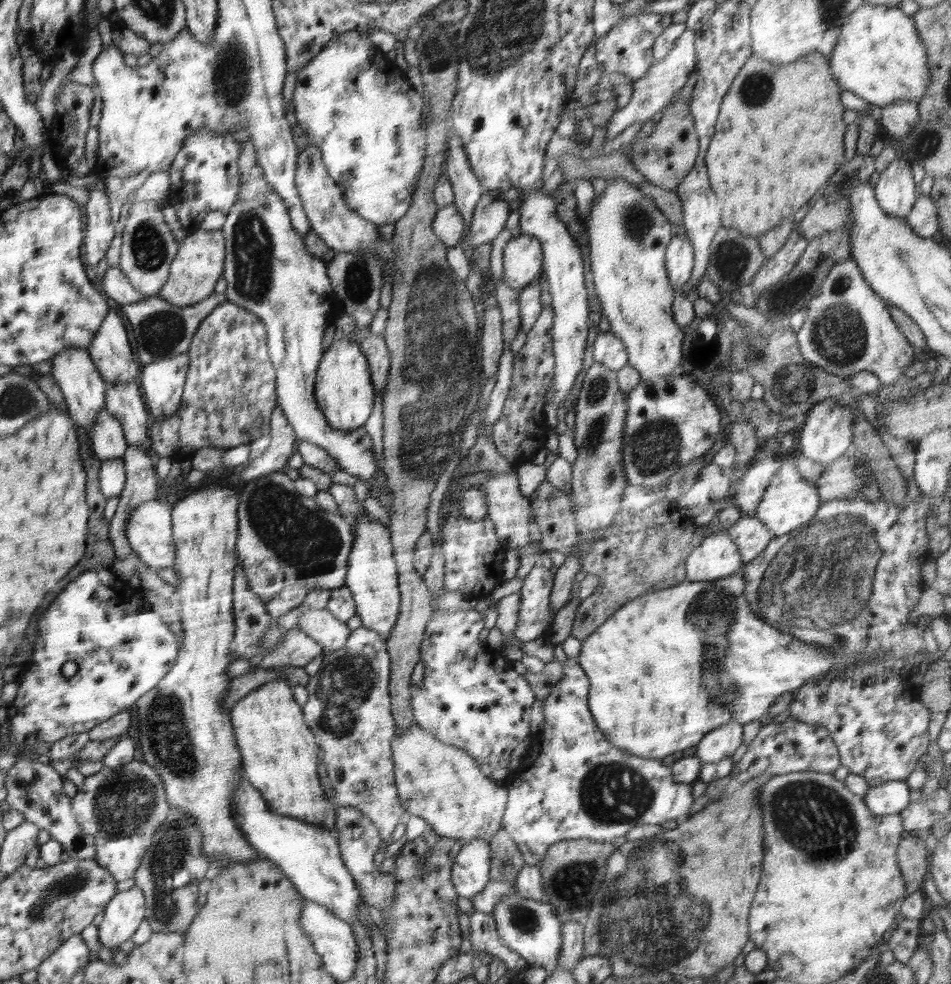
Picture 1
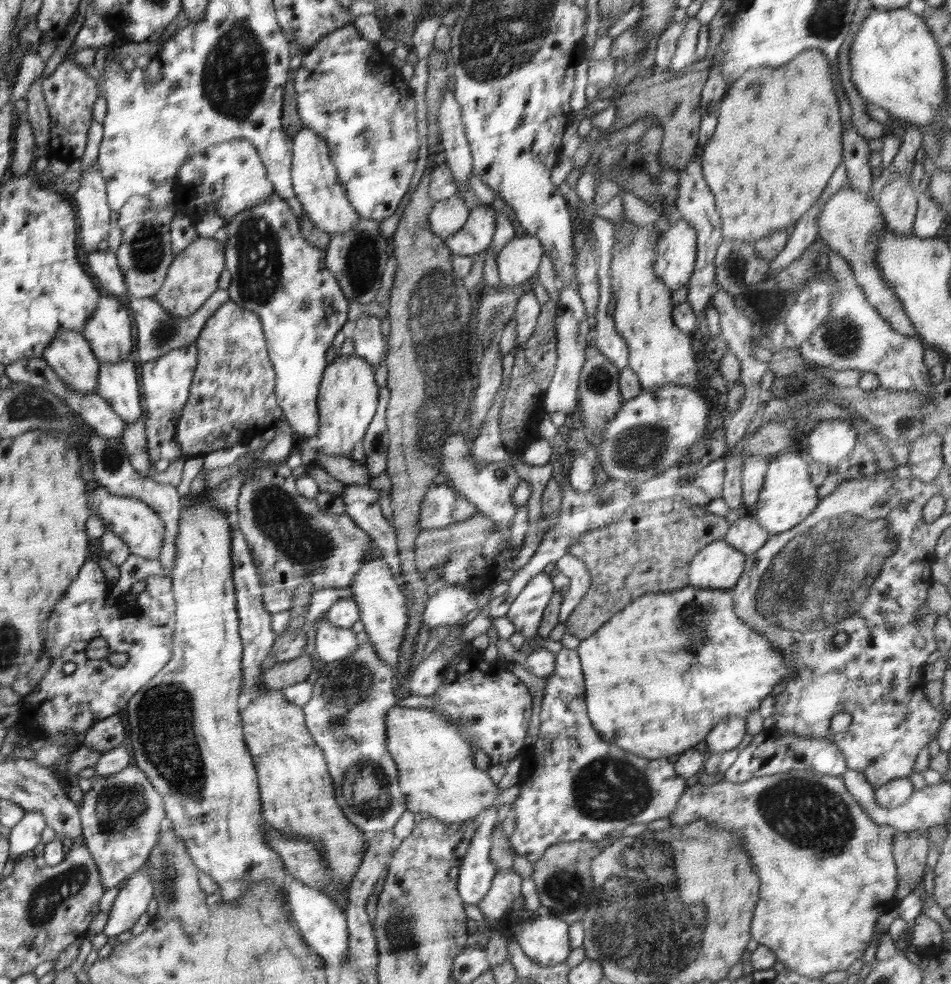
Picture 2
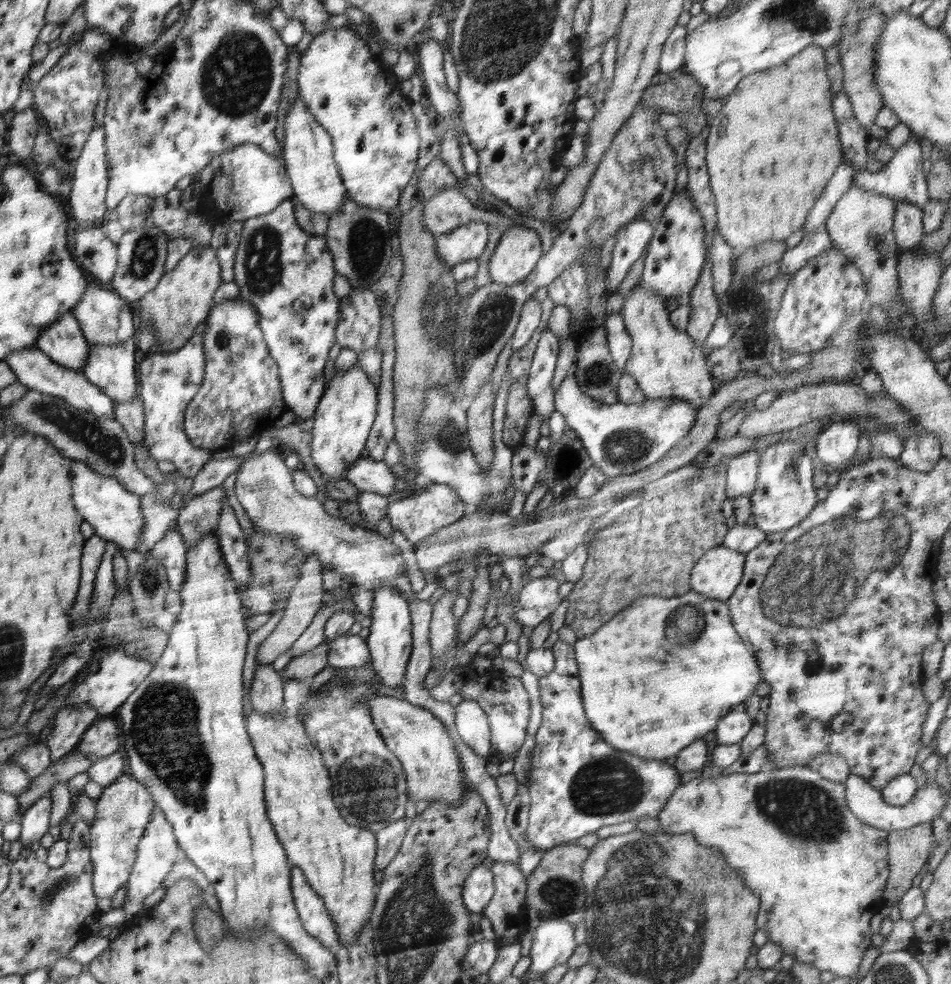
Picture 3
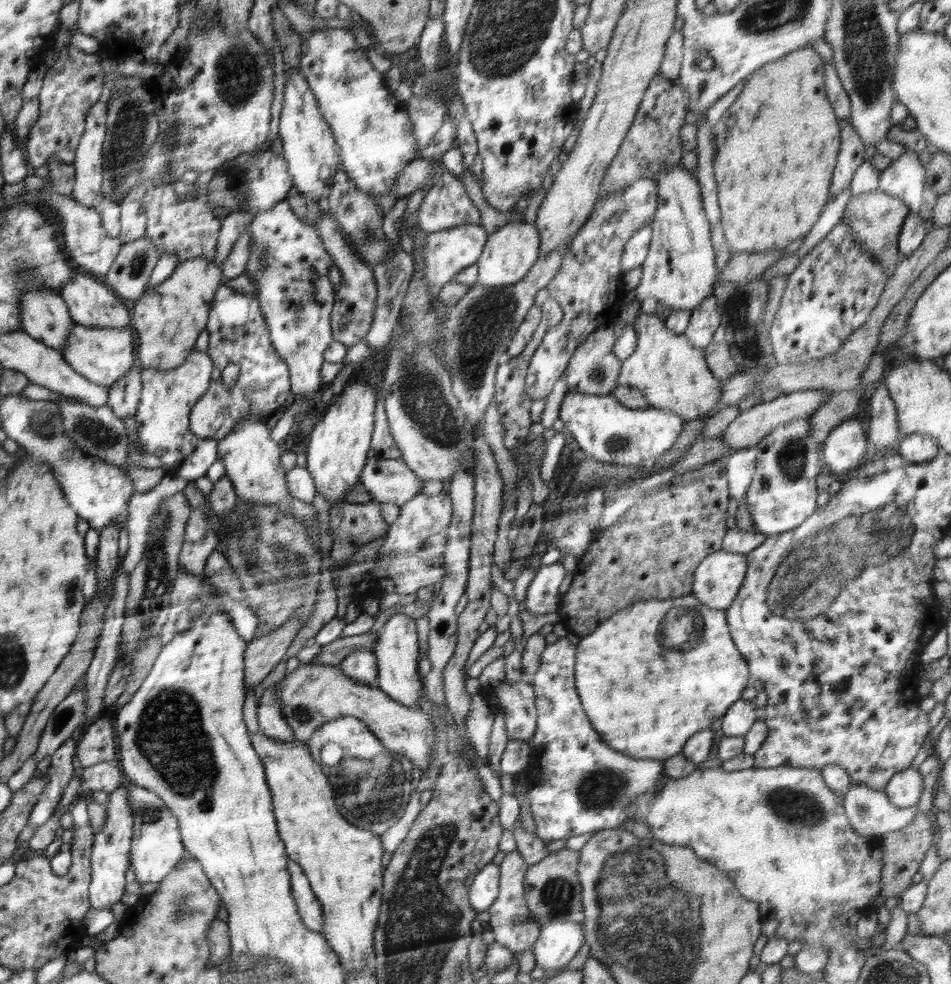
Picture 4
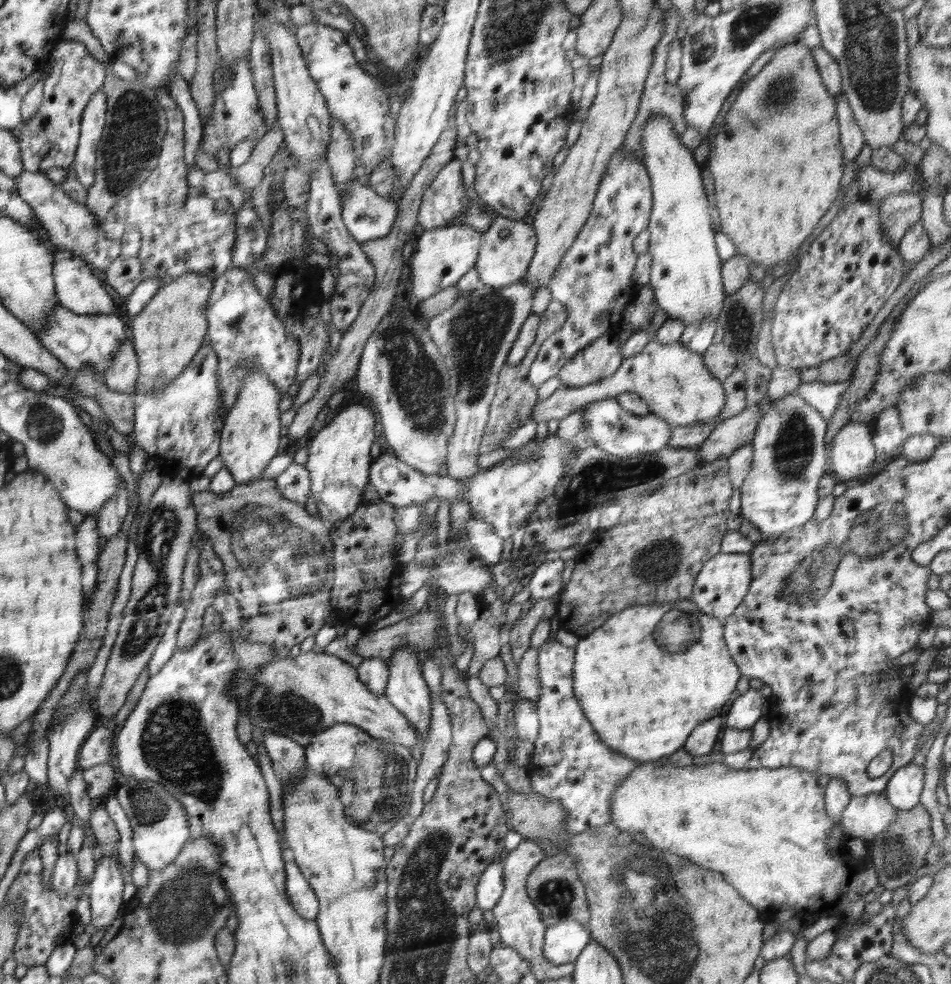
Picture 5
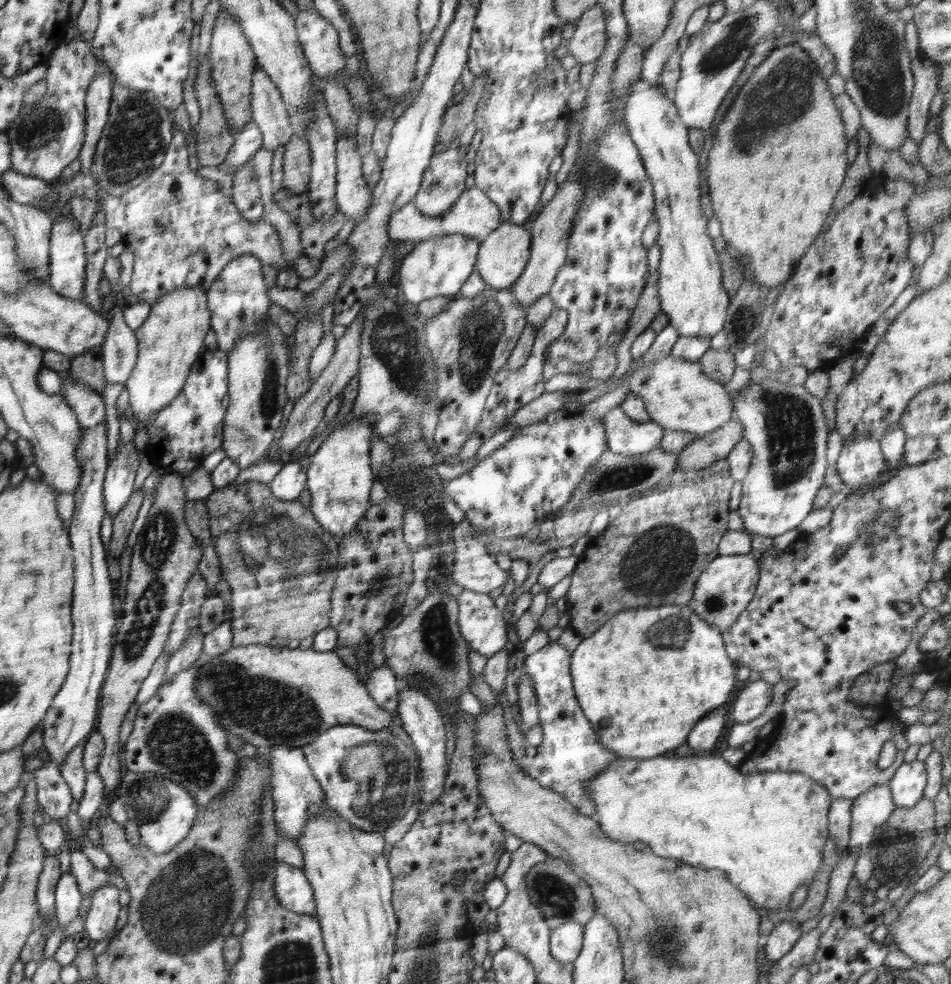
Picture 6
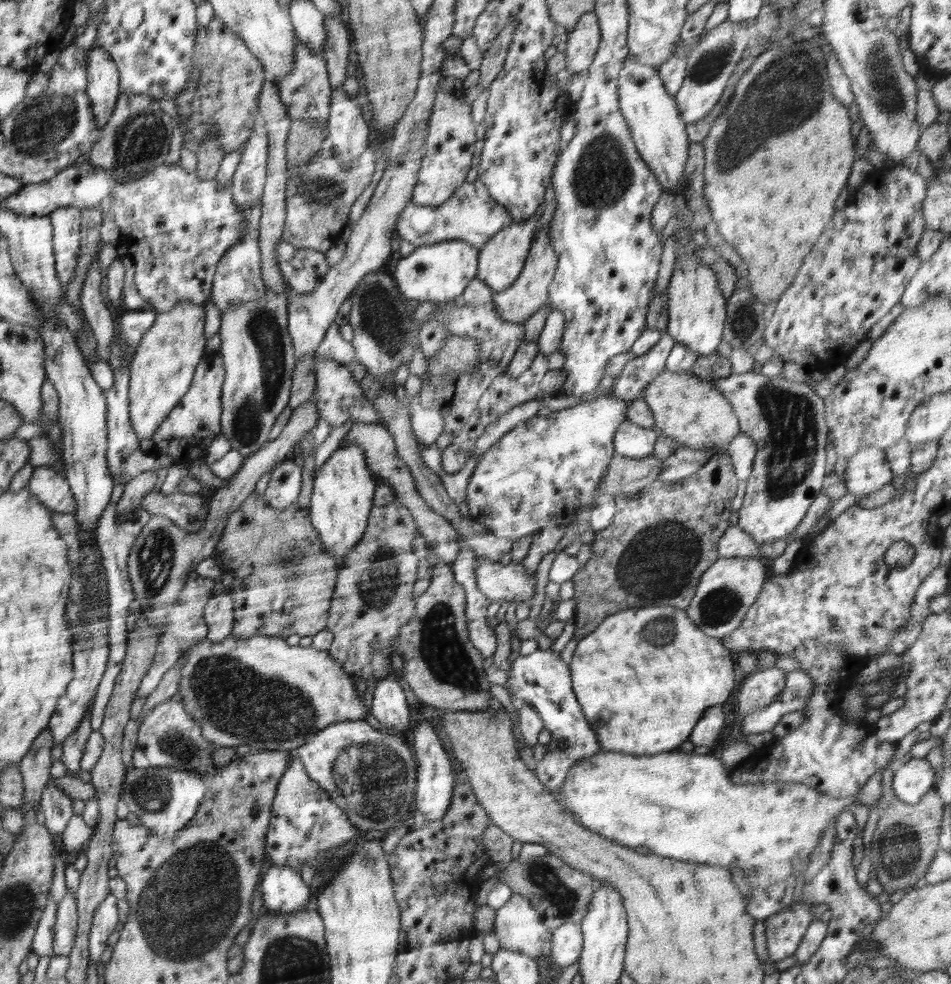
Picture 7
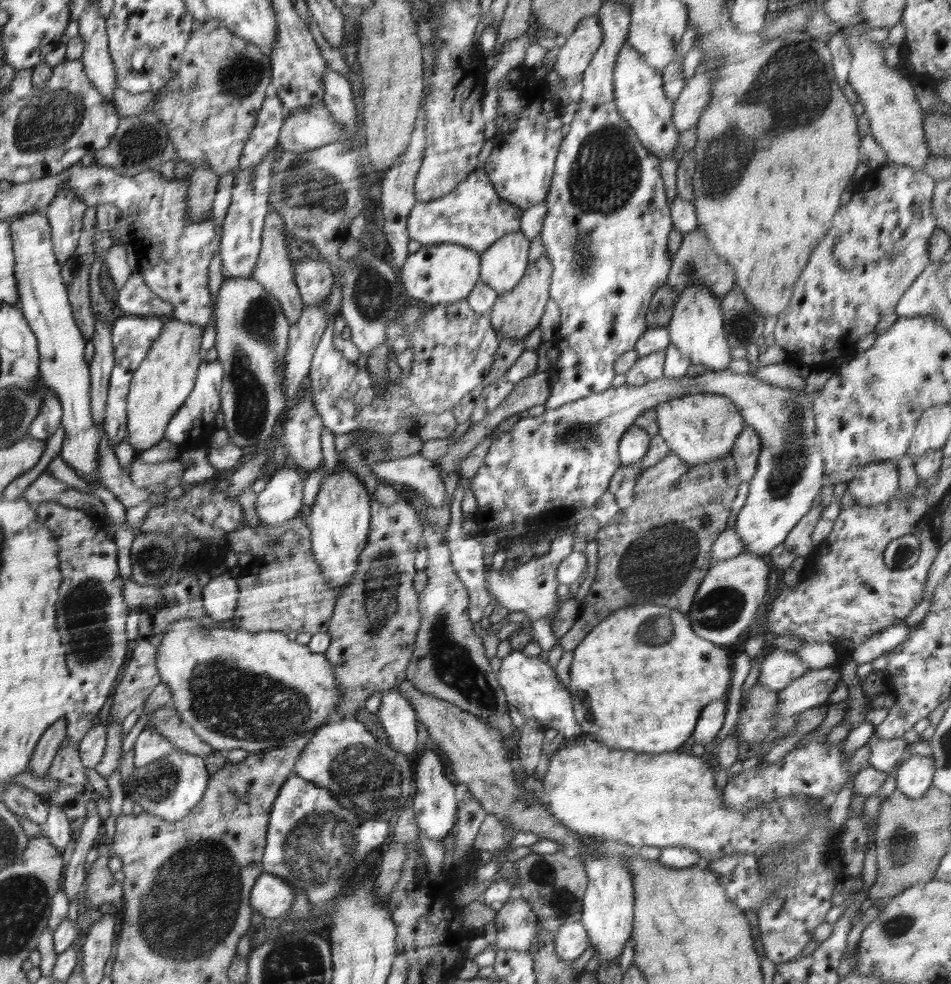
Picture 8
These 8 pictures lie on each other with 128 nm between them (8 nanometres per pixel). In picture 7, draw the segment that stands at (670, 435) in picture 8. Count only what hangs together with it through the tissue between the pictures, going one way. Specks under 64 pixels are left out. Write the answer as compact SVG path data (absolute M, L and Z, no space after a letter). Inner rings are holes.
M665 368L646 385L640 396L652 411L655 429L659 434L675 438L679 446L718 453L740 433L738 417L721 390L690 371L672 372Z

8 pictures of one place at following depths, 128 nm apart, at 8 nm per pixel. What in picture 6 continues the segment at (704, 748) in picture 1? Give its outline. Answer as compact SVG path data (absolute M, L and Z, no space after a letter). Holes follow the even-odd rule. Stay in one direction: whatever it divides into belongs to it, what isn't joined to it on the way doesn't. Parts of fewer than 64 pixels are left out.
M763 679L746 682L732 708L732 720L736 723L748 722L760 716L773 695L773 688Z

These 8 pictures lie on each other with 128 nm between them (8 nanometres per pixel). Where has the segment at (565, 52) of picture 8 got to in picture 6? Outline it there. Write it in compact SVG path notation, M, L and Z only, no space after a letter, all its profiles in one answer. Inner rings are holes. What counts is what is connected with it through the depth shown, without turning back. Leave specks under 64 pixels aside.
M592 6L575 23L576 30L566 43L570 54L580 63L594 62L606 47L606 22L600 6Z

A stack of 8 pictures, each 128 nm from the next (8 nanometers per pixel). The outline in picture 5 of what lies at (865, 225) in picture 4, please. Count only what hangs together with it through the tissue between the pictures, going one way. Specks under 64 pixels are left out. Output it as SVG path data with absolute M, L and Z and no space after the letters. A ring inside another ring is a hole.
M898 193L879 202L879 224L883 234L894 247L899 245L906 231L921 220L921 194Z

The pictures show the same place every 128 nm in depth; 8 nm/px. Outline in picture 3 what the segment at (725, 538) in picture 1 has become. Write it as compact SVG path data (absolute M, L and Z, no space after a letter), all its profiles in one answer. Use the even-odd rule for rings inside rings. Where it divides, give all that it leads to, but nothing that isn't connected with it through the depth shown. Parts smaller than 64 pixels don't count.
M723 544L715 546L695 562L690 575L690 589L726 604L742 580L744 567L744 553Z

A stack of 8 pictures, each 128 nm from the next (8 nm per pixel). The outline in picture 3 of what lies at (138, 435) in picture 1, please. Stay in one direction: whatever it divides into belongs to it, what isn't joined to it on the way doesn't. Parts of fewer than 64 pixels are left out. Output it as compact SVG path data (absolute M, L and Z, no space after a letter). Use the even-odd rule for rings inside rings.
M136 341L90 344L82 374L101 387L113 402L128 402L136 396Z

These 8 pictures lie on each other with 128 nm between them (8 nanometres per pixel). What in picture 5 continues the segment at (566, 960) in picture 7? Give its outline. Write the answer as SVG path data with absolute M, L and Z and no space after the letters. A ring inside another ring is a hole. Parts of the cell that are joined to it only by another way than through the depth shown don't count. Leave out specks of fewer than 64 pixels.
M570 919L556 922L546 929L542 957L556 965L573 964L588 945L589 936L586 925L581 922Z

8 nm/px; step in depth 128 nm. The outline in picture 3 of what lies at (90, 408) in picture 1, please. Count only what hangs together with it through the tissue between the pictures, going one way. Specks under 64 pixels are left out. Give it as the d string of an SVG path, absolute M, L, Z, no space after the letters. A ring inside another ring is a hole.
M72 312L52 322L39 336L36 347L54 362L74 372L83 372L89 358L90 344Z

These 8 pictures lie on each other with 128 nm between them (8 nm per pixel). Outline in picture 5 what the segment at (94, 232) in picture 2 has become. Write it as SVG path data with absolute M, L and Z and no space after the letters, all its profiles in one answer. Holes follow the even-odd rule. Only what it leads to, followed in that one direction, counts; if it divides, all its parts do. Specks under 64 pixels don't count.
M98 91L85 106L81 118L81 133L74 157L77 181L88 191L96 176L96 151L107 112L106 95Z

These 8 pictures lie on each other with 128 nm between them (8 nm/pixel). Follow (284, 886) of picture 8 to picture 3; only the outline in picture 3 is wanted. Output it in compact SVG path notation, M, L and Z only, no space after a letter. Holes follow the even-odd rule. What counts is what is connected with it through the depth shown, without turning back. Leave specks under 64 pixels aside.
M291 866L290 882L294 904L306 933L320 940L322 947L332 951L340 948L337 924L328 914L323 898L306 880L303 869Z

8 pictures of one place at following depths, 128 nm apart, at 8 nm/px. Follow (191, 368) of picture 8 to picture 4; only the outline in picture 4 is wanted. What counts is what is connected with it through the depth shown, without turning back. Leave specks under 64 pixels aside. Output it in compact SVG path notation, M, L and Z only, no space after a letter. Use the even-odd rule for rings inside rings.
M194 258L194 260L182 262L164 282L146 290L137 301L133 302L133 321L130 324L136 332L136 340L139 342L138 358L142 368L168 370L180 366L186 355L189 355L189 352L194 349L198 335L205 329L211 302L222 283L221 269L210 260Z

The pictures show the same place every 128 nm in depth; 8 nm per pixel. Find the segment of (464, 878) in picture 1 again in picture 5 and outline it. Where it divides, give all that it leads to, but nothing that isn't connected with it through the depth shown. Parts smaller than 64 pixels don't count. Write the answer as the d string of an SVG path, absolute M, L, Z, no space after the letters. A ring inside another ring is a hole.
M499 858L480 875L476 889L476 904L480 910L496 906L504 890L503 861Z

